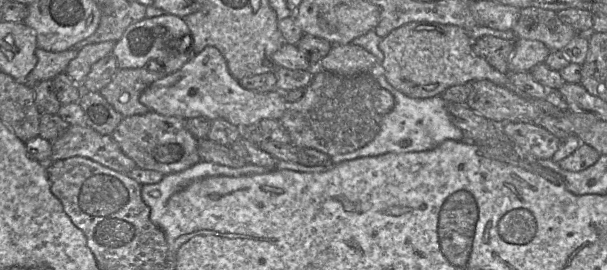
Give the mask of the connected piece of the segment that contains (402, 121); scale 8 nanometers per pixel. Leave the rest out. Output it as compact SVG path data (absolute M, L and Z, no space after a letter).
M378 69L377 71L372 71L370 72L372 74L372 76L374 77L374 79L380 84L380 86L384 89L386 89L388 92L390 92L395 100L395 105L394 108L387 114L383 115L381 118L381 124L380 124L380 130L378 132L378 134L376 135L376 137L374 138L373 141L371 141L370 143L368 143L366 146L357 149L353 152L348 152L348 153L344 153L344 154L338 154L335 155L336 159L343 159L343 160L352 160L352 159L356 159L356 158L362 158L362 157L372 157L372 156L379 156L382 154L386 154L386 153L407 153L407 152L421 152L421 151L427 151L427 150L431 150L434 149L435 147L437 147L438 145L440 145L441 143L443 143L445 140L455 140L455 141L462 141L462 140L467 140L465 139L465 135L464 132L459 129L458 127L456 127L450 120L448 112L447 112L447 106L448 103L453 103L453 102L447 102L446 100L444 100L441 95L437 95L434 97L430 97L430 98L411 98L406 96L404 93L400 92L399 90L395 89L386 79L385 75L380 71L380 69Z

